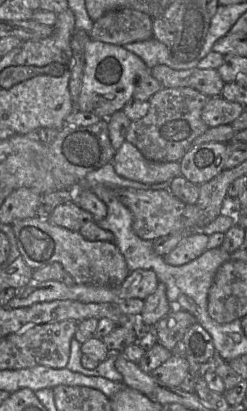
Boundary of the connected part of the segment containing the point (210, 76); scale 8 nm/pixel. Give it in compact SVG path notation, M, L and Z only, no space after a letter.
M157 65L149 73L163 88L193 88L209 98L221 96L225 85L215 69L194 67L175 70L166 65Z

